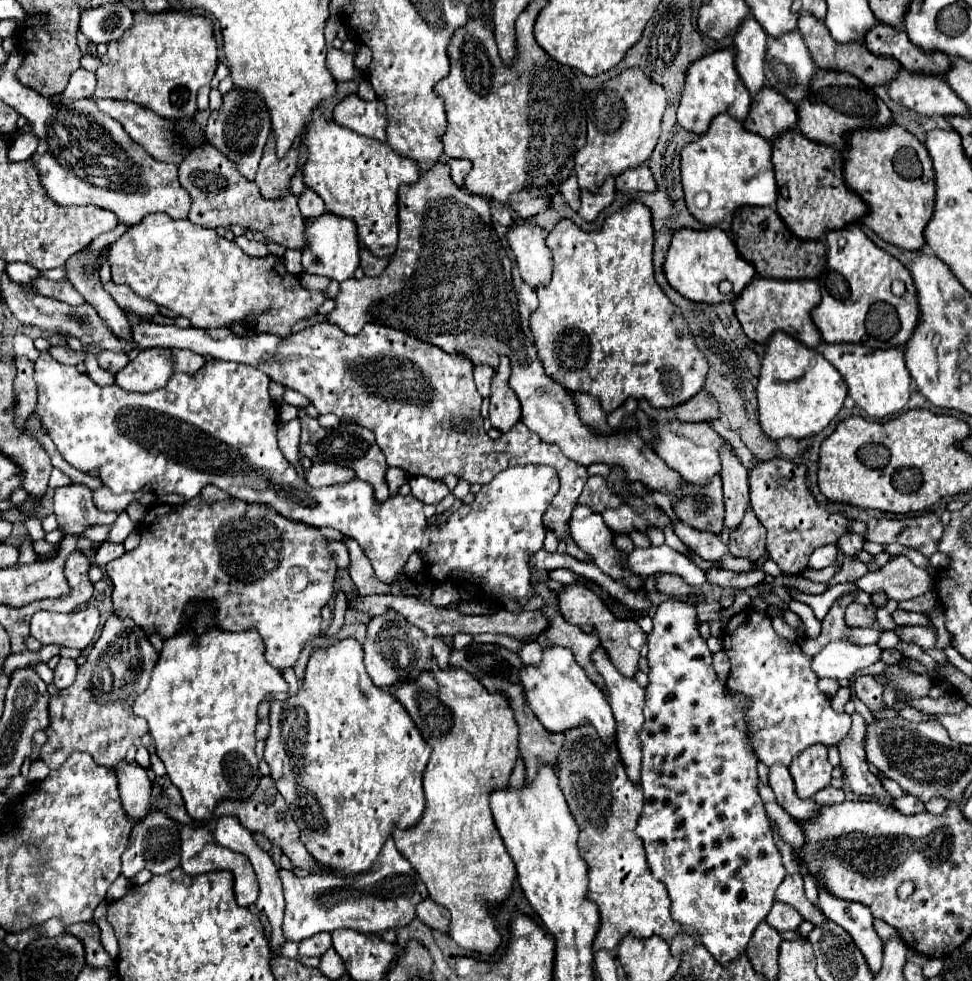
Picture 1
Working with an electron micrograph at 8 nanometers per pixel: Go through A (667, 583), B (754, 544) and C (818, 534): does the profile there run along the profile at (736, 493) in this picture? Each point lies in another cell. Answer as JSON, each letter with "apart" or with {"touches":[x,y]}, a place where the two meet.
{"A":"apart","B":{"touches":[742,520]},"C":{"touches":[749,490]}}

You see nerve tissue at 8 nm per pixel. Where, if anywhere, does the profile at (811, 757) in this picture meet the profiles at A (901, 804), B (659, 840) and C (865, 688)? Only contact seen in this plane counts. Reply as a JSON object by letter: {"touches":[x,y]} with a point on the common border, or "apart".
{"A":"apart","B":"apart","C":"apart"}

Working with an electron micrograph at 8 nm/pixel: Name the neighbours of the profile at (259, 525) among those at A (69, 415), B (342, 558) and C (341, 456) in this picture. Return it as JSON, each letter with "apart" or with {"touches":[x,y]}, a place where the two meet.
{"A":{"touches":[276,511]},"B":{"touches":[332,555]},"C":"apart"}

